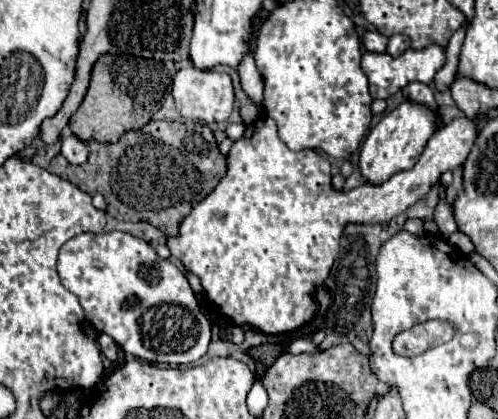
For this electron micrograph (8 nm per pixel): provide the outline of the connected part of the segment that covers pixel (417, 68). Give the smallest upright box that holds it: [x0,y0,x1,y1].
[362,46,444,98]

